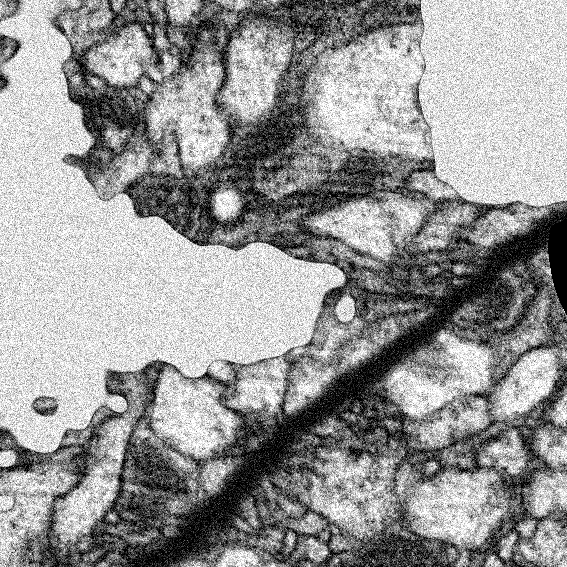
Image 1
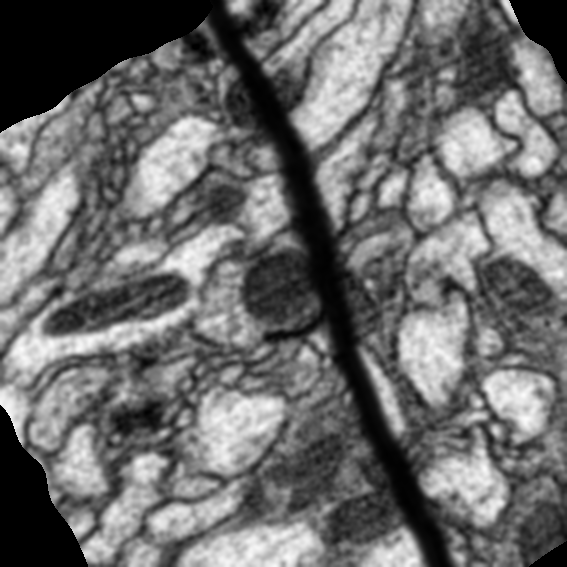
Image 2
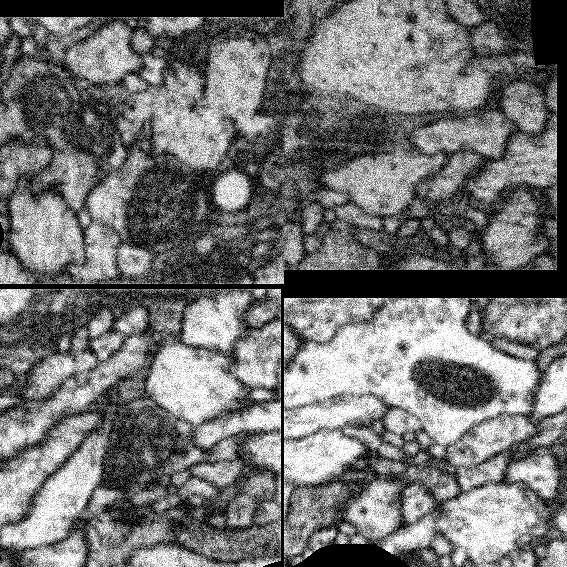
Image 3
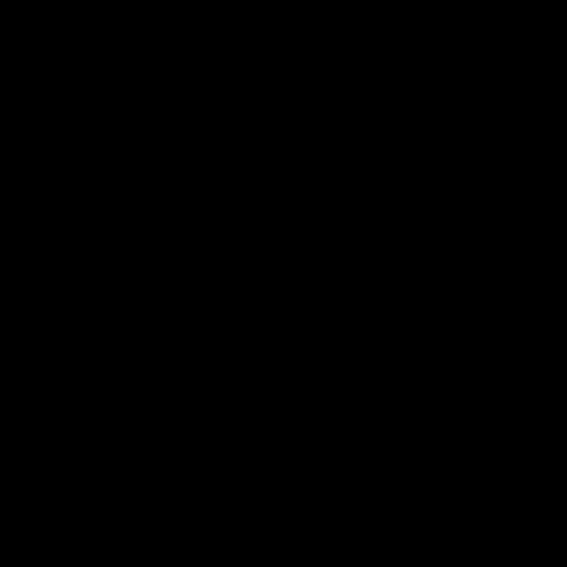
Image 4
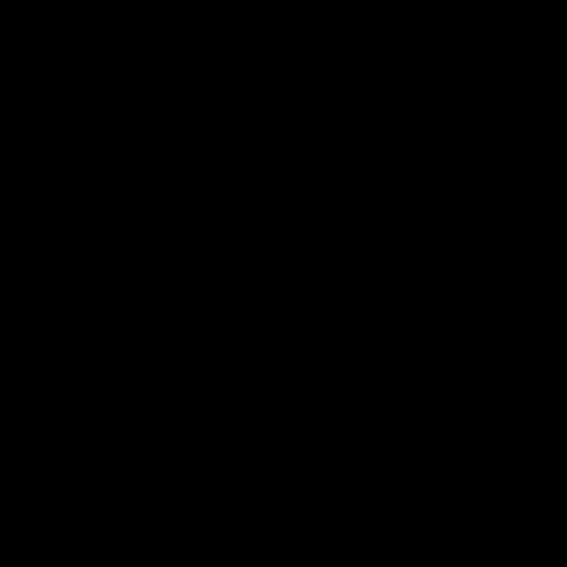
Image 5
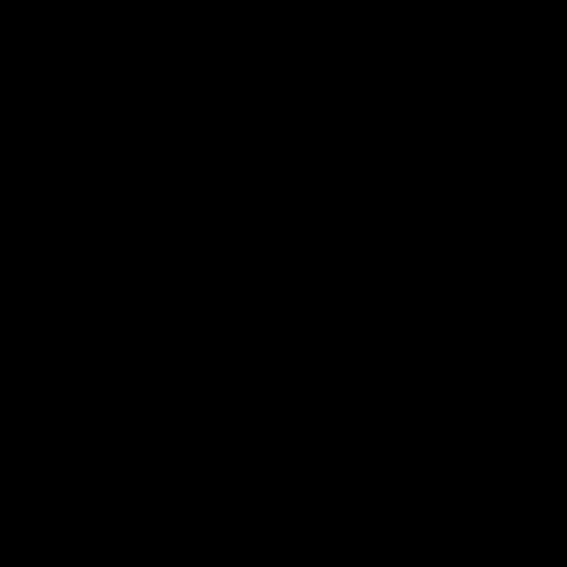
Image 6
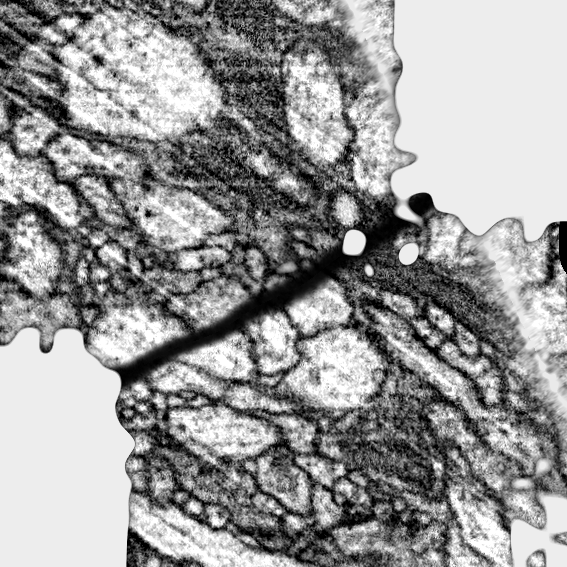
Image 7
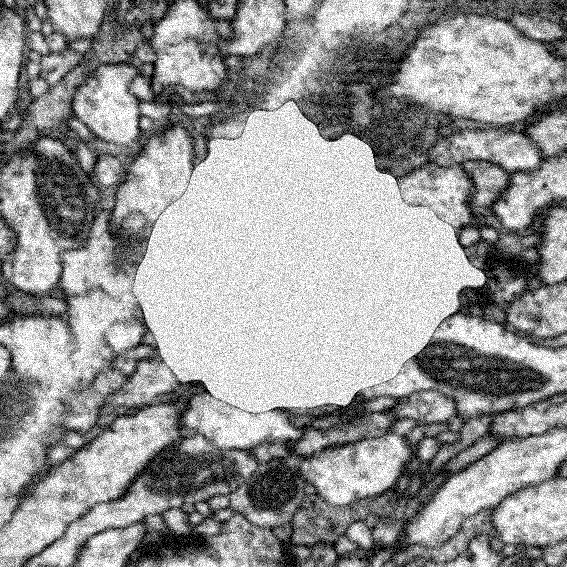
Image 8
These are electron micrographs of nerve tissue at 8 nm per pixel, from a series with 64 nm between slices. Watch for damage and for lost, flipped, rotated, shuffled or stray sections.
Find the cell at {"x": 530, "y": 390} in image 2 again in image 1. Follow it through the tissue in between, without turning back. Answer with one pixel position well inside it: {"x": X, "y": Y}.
{"x": 120, "y": 60}

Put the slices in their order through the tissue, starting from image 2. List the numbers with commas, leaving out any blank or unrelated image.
2, 8, 7, 3, 1

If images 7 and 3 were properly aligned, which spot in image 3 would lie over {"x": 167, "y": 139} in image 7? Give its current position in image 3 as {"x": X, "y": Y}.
{"x": 400, "y": 106}

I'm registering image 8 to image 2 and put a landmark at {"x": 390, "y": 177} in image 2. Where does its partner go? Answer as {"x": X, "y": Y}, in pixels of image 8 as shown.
{"x": 127, "y": 342}

